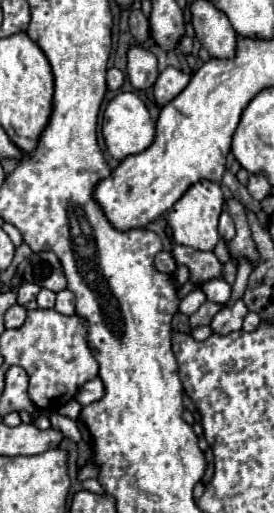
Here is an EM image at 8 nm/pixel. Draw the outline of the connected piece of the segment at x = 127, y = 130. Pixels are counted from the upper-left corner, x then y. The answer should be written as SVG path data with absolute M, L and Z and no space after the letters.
M122 91L108 103L108 107L104 111L102 135L104 135L104 141L106 141L106 147L108 147L110 155L116 161L122 161L124 157L140 153L146 147L150 147L150 143L154 141L154 121L148 113L146 103L138 97L138 93Z

